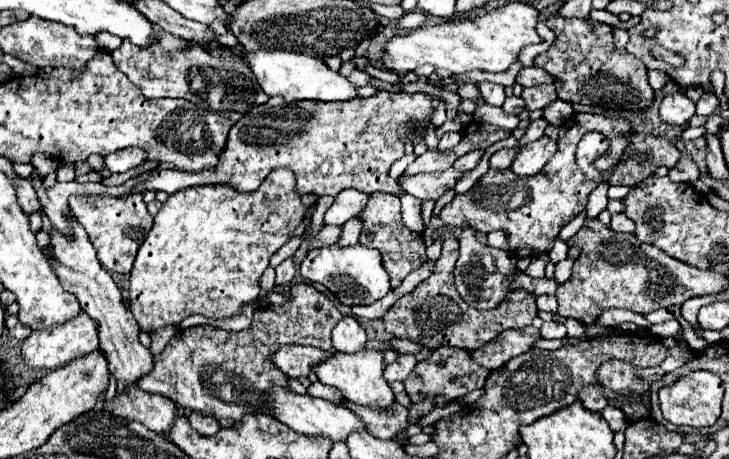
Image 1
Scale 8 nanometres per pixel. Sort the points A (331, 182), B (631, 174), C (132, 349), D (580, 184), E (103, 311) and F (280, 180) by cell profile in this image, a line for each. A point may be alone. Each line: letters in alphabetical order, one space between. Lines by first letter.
A
B
C E
D
F

